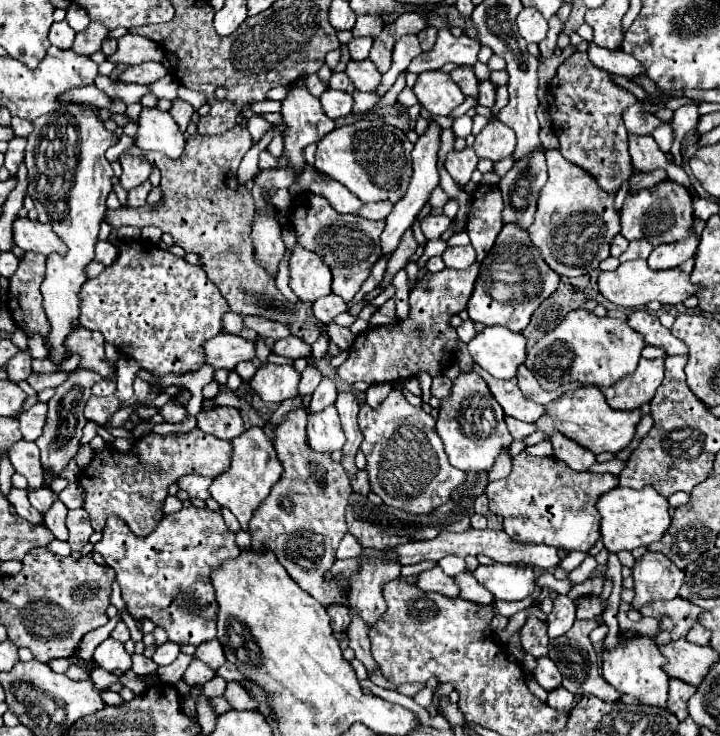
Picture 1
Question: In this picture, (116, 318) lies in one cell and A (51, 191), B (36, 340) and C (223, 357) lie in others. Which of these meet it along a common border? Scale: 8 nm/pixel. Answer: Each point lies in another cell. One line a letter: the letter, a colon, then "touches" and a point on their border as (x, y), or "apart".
A: touches (79, 301)
B: apart
C: touches (204, 342)

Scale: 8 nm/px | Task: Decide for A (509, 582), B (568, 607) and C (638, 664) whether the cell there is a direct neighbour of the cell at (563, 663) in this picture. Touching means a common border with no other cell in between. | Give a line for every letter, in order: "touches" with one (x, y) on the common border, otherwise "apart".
A: apart
B: touches (565, 632)
C: touches (608, 681)

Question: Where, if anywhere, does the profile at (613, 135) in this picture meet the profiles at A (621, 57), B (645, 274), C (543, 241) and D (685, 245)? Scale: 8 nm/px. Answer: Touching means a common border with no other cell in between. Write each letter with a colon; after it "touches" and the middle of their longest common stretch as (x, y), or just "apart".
A: touches (597, 66)
B: apart
C: touches (585, 171)
D: apart

